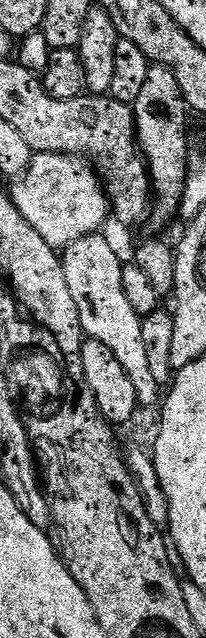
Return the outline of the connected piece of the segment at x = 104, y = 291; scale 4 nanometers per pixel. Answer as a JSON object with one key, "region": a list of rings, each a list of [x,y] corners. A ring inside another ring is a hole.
{"region":[[[102,232],[89,234],[61,251],[64,280],[68,280],[68,292],[72,292],[72,300],[76,300],[78,325],[81,326],[83,335],[100,340],[100,344],[104,344],[104,348],[108,348],[112,356],[116,356],[117,362],[124,367],[124,372],[128,372],[132,385],[136,387],[139,407],[157,407],[160,388],[156,380],[152,380],[152,372],[148,368],[148,356],[142,339],[143,319],[125,299],[121,284],[124,262],[123,259],[118,259],[113,244],[104,235]]]}

